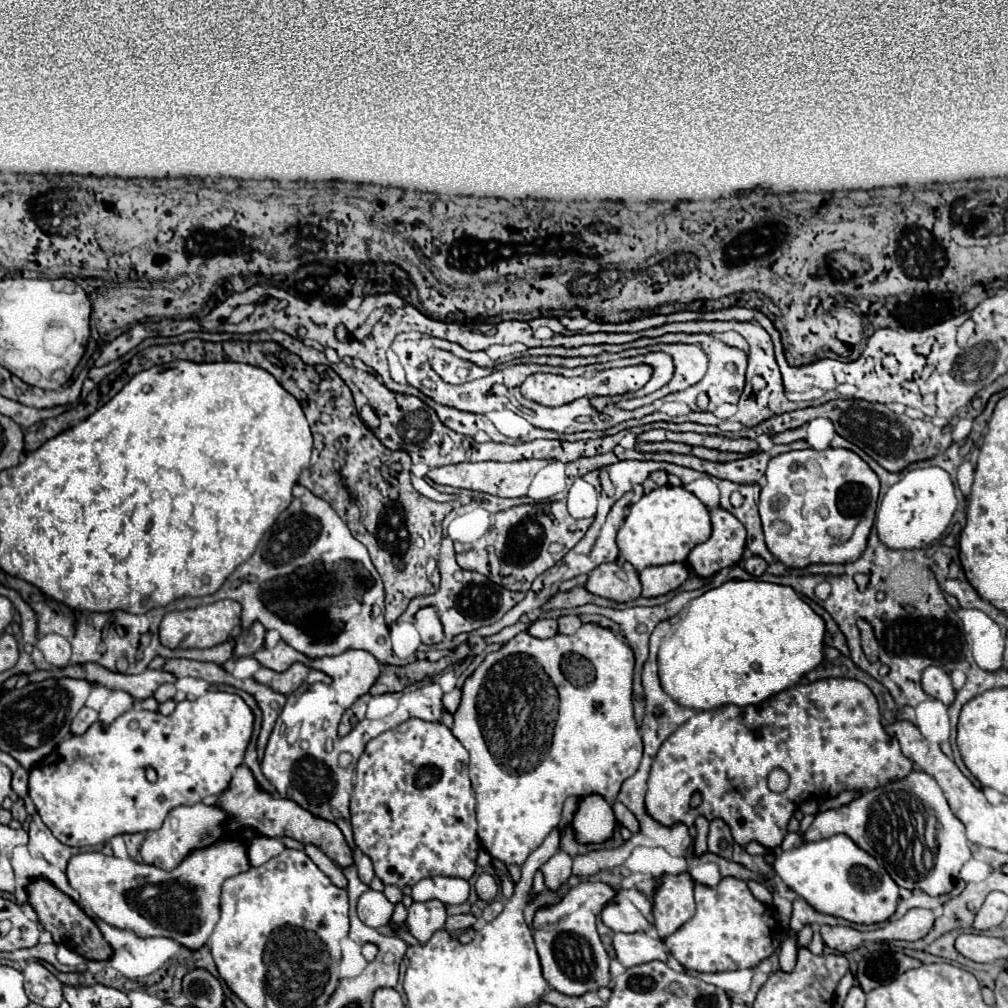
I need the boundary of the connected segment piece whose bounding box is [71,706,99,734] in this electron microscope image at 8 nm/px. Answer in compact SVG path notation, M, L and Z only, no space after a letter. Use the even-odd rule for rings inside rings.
M81 708L81 712L73 718L73 722L71 722L71 732L75 732L75 734L79 734L79 732L85 732L95 720L97 720L97 716L99 716L99 712L97 710L91 710L91 708Z

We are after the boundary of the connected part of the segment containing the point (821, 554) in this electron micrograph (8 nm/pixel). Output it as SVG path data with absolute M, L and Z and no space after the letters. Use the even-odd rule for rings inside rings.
M847 448L825 450L791 450L769 460L765 484L761 488L759 516L763 520L765 544L769 552L789 568L805 568L809 564L847 564L855 562L865 546L875 520L875 506L879 496L879 478L869 464Z

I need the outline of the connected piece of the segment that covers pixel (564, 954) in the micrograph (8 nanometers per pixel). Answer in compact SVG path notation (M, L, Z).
M581 882L571 886L557 904L537 908L533 918L533 936L543 966L543 976L551 988L567 994L581 996L589 990L599 990L609 984L609 962L605 950L599 950L599 934L595 934L595 916L603 904L615 896L615 888L603 882Z

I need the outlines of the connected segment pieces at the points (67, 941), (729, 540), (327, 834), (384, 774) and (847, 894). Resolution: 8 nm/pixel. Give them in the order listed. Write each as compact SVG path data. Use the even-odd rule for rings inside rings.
M43 878L31 880L27 884L27 894L29 894L29 904L33 906L33 910L39 916L39 924L47 932L51 932L57 944L65 944L67 948L71 948L73 952L81 954L87 960L107 960L111 956L113 950L107 944L107 940L103 940L103 934L99 932L97 924L67 894L63 894L49 880L43 880Z
M725 508L711 510L713 532L709 540L697 544L687 556L689 566L701 578L737 564L745 552L745 528Z
M241 764L235 770L233 780L231 780L229 788L223 792L223 796L221 796L217 806L221 806L227 814L231 814L231 820L227 822L229 830L239 830L243 826L251 826L251 828L255 828L263 836L273 836L273 838L289 836L289 838L295 838L295 840L299 840L303 844L315 844L337 866L347 866L347 864L353 862L353 852L347 848L347 842L345 842L341 830L335 824L311 816L307 810L299 808L293 800L271 798L267 792L263 792L257 786L251 770L245 764Z
M411 718L403 724L399 724L397 728L379 734L377 738L373 738L367 744L367 748L361 754L357 768L355 768L357 780L355 780L355 788L351 794L351 826L353 826L357 848L373 860L375 874L383 880L383 884L395 884L395 886L403 888L403 886L415 886L419 880L429 878L429 876L457 876L457 878L465 878L465 880L469 880L473 876L473 872L477 868L475 858L477 858L477 850L479 850L479 840L477 840L477 820L475 820L475 796L473 796L473 790L469 784L469 766L467 764L469 764L469 752L453 736L453 732L441 722L425 722L419 718Z
M835 834L817 842L803 842L781 852L773 862L773 868L777 876L813 908L855 924L885 922L899 902L899 886L887 870L845 834Z

